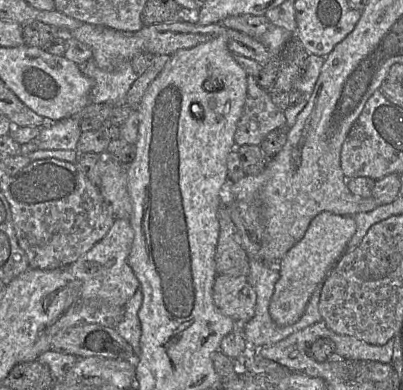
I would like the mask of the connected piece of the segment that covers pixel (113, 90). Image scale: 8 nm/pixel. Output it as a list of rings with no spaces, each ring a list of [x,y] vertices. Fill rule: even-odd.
[[[93,58],[78,64],[78,67],[81,73],[93,82],[91,103],[126,105],[126,94],[138,77],[132,69],[131,61],[123,62],[111,72],[100,69]]]

